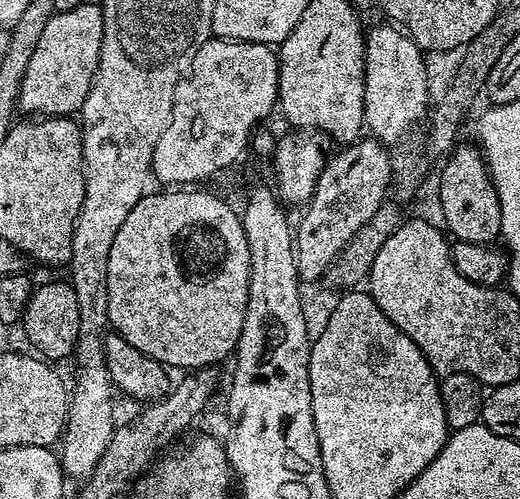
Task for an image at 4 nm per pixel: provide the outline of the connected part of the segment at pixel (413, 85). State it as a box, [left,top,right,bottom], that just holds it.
[363,23,431,150]

